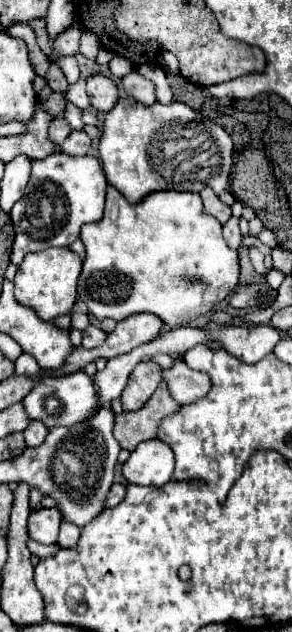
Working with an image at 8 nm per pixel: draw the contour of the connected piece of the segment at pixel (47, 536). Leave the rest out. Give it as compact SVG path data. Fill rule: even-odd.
M42 508L28 516L28 536L40 544L56 544L60 528L60 512L56 508Z

